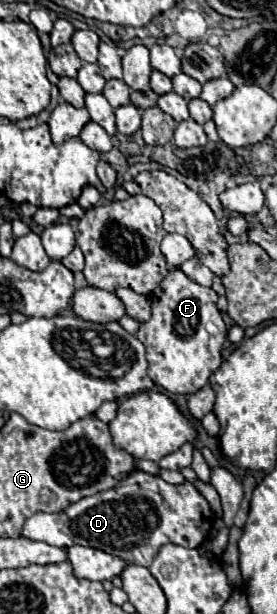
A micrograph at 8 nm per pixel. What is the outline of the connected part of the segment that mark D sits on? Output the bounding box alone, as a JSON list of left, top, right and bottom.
[22,471,214,567]

